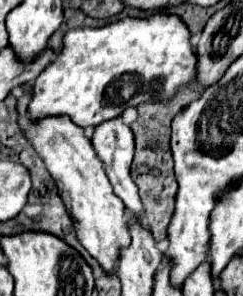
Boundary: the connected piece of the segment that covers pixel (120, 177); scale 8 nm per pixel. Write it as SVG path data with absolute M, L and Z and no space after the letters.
M121 118L109 120L109 124L99 124L99 126L95 128L95 134L93 134L93 140L91 140L91 142L93 142L93 148L95 148L97 156L99 156L99 158L103 160L103 164L105 164L107 176L109 176L109 180L111 180L111 184L113 184L113 190L115 190L117 196L125 202L127 212L129 212L143 228L149 228L149 224L147 224L147 220L145 220L143 202L141 202L141 198L139 198L139 194L137 194L137 186L135 186L135 182L131 180L131 174L129 174L131 160L133 160L133 148L135 148L131 128L125 126Z

